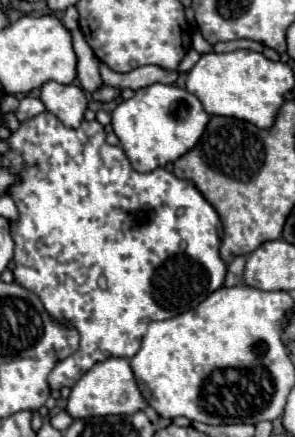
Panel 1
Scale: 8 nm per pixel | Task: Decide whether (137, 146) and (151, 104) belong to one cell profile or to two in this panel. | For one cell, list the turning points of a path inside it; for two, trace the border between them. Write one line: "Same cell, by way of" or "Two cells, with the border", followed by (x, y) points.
Same cell, by way of (156, 112)

